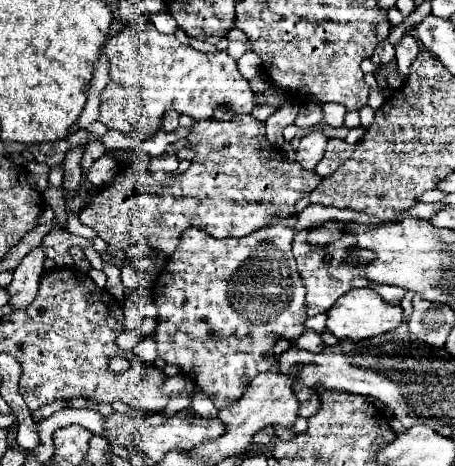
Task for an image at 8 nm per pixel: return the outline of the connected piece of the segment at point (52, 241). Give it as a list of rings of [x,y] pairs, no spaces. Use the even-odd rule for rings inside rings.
[[[53,230],[42,240],[47,257],[54,260],[58,267],[74,266],[73,258],[69,252],[72,245],[88,247],[92,244],[90,239],[73,235],[66,230]]]

